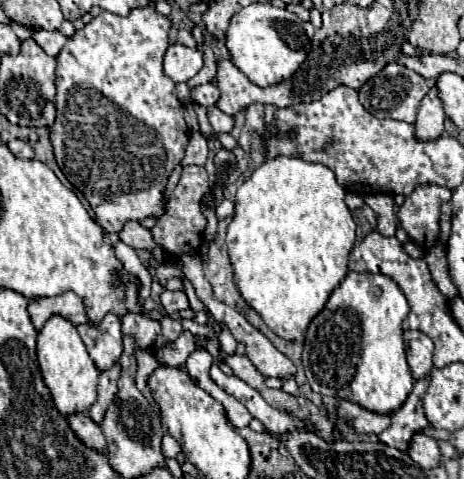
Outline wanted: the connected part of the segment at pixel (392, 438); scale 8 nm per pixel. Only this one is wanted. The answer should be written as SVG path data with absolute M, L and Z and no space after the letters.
M429 376L415 382L415 386L413 386L409 398L405 400L405 404L393 414L393 420L391 420L389 428L379 434L381 442L405 452L411 436L415 432L421 432L429 424L425 414L423 414L423 402L421 402L423 394L427 390L427 384L429 384Z

